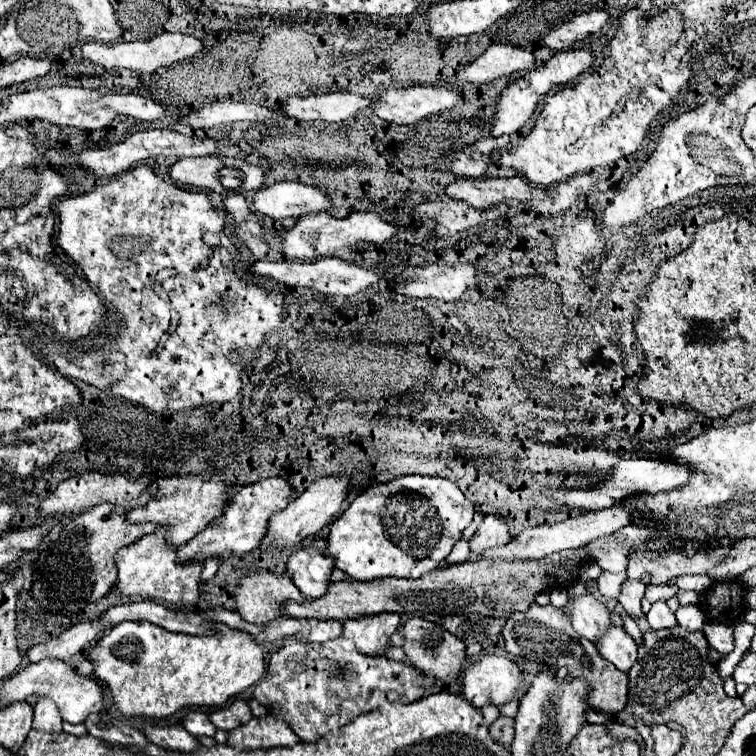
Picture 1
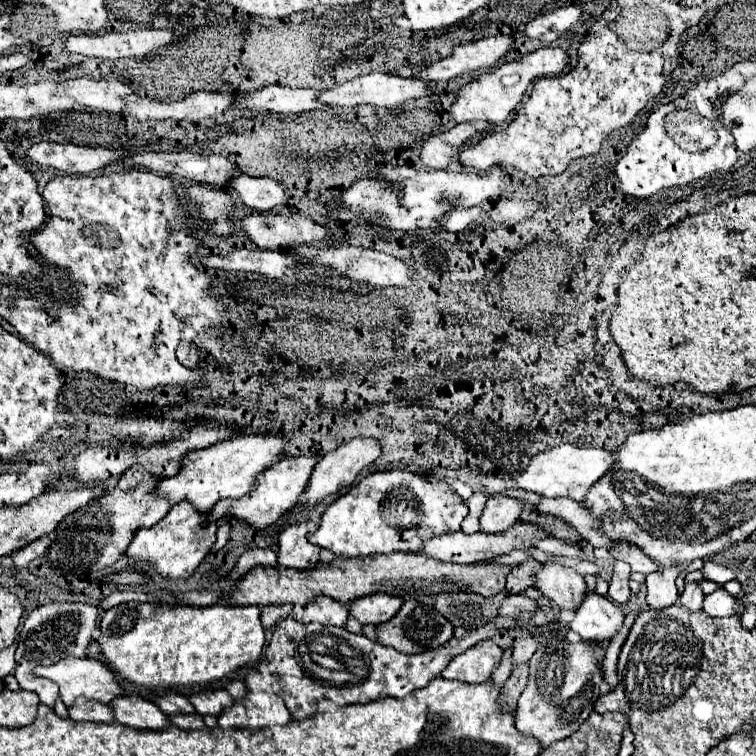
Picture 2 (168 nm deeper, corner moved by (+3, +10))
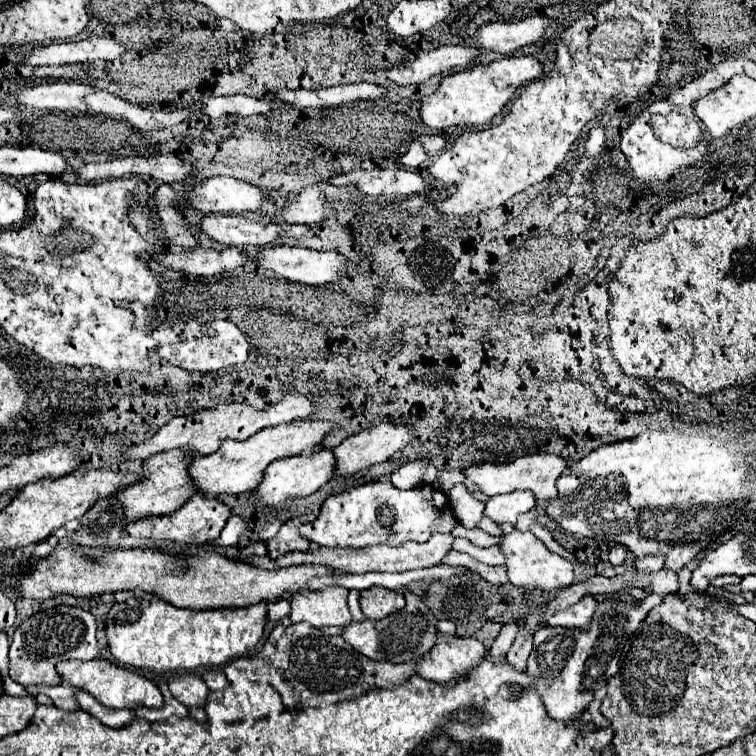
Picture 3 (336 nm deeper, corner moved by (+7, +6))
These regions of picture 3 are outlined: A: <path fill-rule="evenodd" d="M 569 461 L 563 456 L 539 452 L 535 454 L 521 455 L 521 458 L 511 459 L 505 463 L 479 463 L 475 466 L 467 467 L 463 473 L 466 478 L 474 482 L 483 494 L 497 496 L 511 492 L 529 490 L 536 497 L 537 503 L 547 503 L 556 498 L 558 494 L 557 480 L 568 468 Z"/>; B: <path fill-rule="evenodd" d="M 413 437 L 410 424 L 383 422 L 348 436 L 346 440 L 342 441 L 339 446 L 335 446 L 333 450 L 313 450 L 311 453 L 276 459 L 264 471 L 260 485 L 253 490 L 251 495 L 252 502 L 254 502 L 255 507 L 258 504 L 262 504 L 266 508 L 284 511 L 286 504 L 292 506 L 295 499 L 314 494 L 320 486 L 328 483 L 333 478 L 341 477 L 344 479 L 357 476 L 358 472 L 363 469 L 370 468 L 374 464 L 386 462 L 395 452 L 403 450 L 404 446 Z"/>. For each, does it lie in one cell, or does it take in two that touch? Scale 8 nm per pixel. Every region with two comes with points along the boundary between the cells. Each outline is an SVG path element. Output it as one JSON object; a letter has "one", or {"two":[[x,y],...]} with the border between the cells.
{"A":"one","B":{"two":[[331,450],[334,455],[334,477]]}}

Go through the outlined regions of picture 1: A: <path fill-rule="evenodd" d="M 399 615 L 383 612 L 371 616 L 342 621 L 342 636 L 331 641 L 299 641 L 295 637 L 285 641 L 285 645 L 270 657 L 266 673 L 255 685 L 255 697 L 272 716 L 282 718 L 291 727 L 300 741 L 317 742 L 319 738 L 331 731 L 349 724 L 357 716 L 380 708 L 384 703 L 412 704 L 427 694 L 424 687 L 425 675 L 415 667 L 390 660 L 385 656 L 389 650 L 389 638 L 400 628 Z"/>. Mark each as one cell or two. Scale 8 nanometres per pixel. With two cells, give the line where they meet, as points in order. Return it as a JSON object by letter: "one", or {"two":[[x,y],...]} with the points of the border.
{"A":{"two":[[342,636],[349,638],[354,646],[365,655],[384,656]]}}

